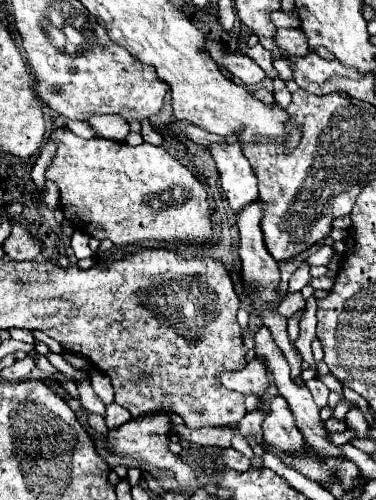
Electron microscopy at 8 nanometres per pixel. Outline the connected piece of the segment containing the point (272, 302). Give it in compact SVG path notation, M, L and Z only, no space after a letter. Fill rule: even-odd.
M254 200L250 204L244 206L244 210L238 212L238 228L240 228L240 260L242 260L242 278L246 278L246 282L252 284L252 290L256 292L256 300L254 300L254 308L262 314L264 318L264 326L270 328L272 332L272 338L276 340L278 348L284 352L288 364L292 366L292 378L296 380L296 376L300 374L300 362L302 362L302 356L298 354L298 350L290 344L288 340L288 334L286 334L286 322L288 318L284 316L278 316L274 314L276 306L278 306L278 296L276 296L276 286L280 282L280 272L278 272L278 262L270 256L266 244L264 244L264 238L262 238L262 228L260 228L260 220L264 216L264 208L262 208L262 202L260 200Z

